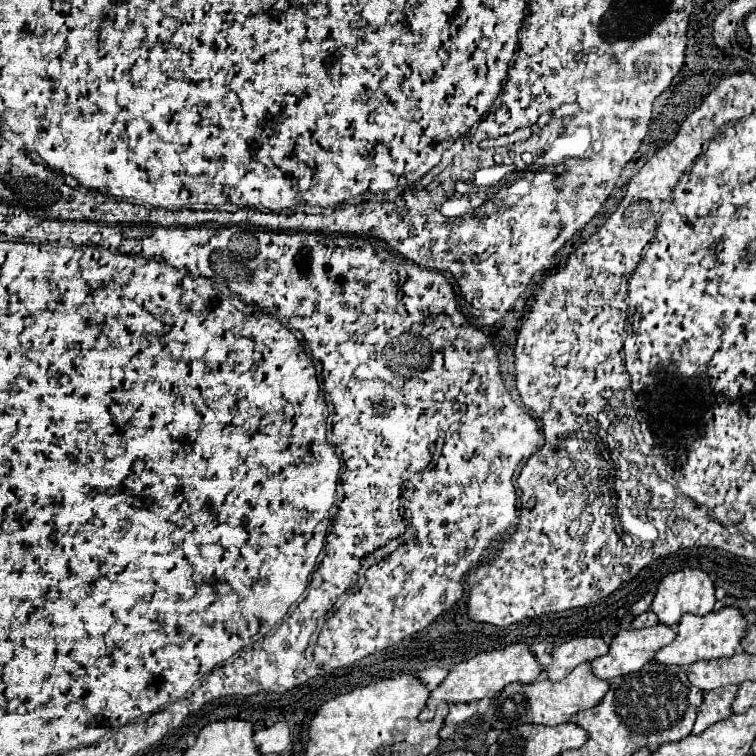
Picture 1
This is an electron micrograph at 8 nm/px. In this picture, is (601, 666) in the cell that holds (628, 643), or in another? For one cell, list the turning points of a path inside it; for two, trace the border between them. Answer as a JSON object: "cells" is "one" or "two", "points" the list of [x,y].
{"cells":"one","points":[[628,650],[603,673]]}

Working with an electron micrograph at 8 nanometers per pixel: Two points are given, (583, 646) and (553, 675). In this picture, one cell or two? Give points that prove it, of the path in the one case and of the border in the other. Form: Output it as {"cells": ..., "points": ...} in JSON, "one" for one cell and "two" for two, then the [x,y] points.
{"cells":"one","points":[[577,657],[560,662]]}

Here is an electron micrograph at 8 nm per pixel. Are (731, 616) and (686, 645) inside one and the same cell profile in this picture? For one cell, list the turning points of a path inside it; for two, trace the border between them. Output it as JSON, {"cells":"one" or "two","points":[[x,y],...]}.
{"cells":"one","points":[[704,632]]}

